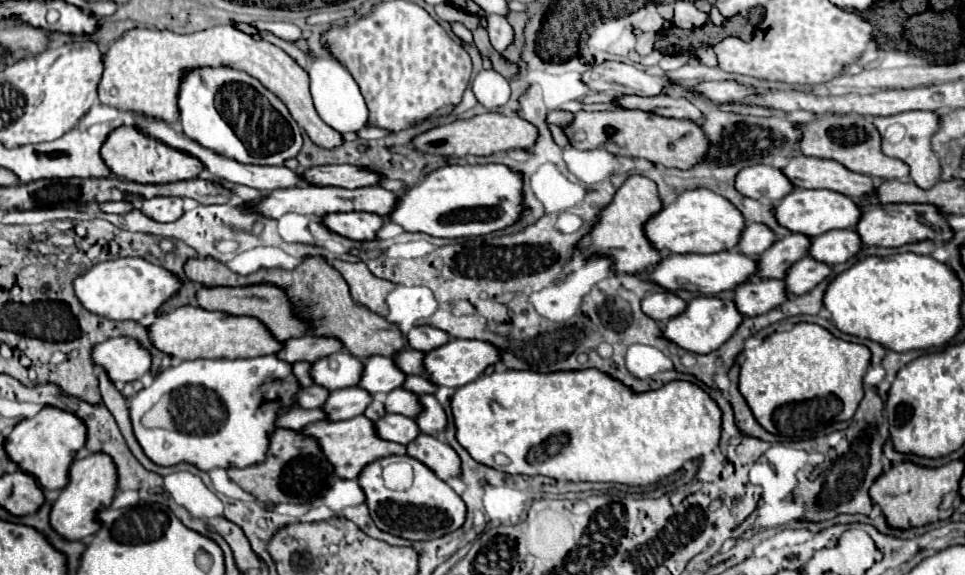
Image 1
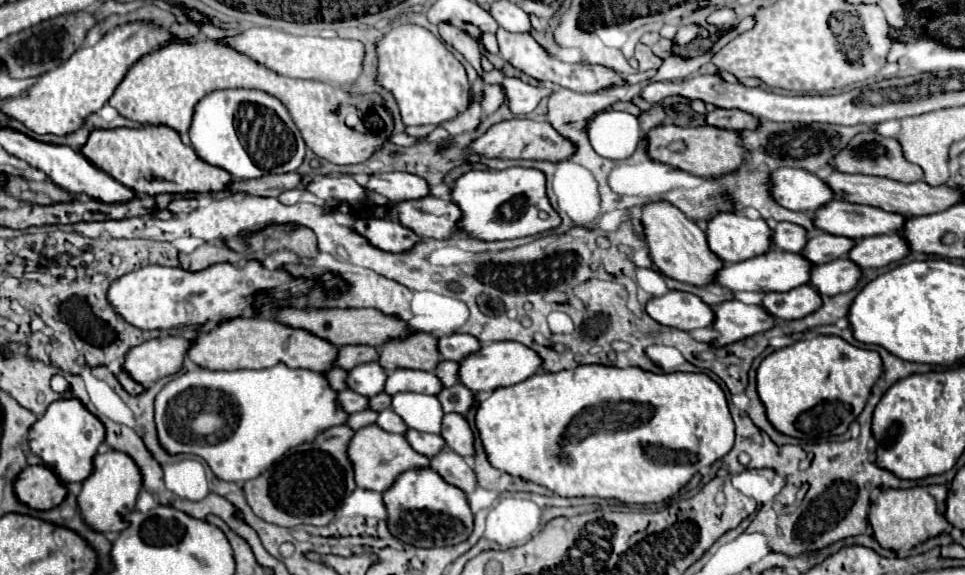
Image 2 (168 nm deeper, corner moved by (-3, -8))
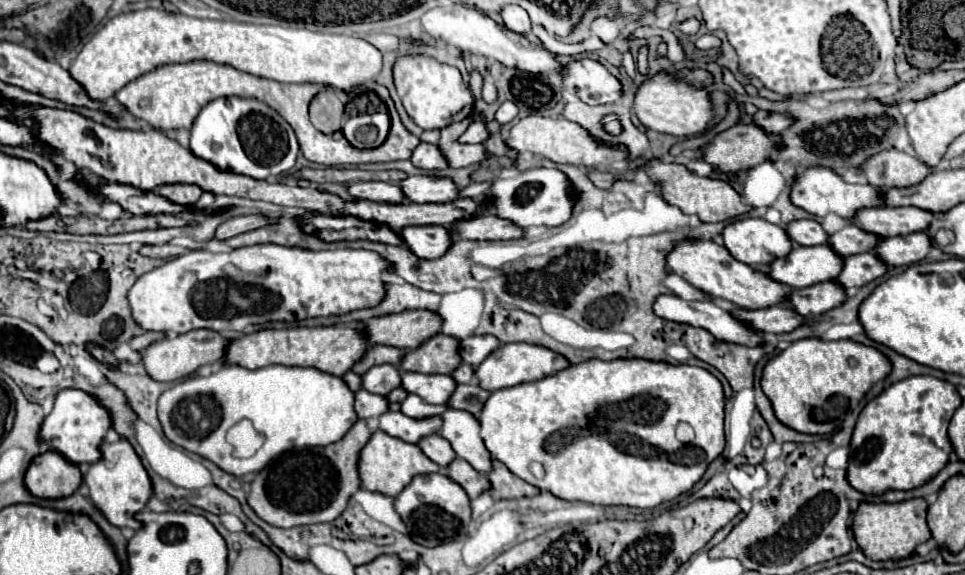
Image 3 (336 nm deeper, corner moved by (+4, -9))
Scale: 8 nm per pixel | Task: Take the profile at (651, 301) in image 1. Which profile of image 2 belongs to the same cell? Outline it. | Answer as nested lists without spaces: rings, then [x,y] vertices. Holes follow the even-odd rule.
[[[670,291],[662,297],[652,297],[646,311],[658,323],[684,331],[710,327],[714,319],[714,309],[710,305],[706,305],[698,295],[684,291]]]

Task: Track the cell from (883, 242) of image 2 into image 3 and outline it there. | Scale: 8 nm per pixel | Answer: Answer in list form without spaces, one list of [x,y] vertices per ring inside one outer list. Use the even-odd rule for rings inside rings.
[[[913,232],[907,236],[893,236],[883,238],[873,252],[883,264],[889,266],[909,266],[927,256],[931,250],[931,240],[925,232]]]

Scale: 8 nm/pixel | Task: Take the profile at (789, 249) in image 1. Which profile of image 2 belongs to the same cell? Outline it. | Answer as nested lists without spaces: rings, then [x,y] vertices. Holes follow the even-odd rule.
[[[818,235],[812,237],[806,245],[806,249],[802,251],[804,257],[808,257],[814,265],[822,265],[834,259],[844,257],[852,247],[856,245],[854,239],[844,239],[842,235]]]

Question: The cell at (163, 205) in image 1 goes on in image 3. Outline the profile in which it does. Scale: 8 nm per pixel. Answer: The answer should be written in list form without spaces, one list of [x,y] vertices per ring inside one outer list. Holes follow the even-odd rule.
[[[171,184],[165,188],[159,188],[159,194],[175,204],[181,206],[191,206],[199,200],[199,196],[203,194],[201,188],[193,188],[193,184]]]

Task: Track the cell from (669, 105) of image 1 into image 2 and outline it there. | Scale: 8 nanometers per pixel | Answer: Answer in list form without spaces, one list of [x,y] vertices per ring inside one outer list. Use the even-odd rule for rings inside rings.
[[[714,109],[708,113],[708,123],[720,129],[734,129],[734,131],[744,131],[752,127],[760,127],[760,121],[746,111],[740,109]]]

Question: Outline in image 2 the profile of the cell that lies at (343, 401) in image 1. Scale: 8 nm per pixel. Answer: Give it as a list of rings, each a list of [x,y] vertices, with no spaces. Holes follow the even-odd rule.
[[[378,393],[376,397],[370,399],[370,409],[374,409],[374,411],[384,411],[384,409],[390,407],[390,403],[392,403],[392,397],[390,397],[388,393]]]

